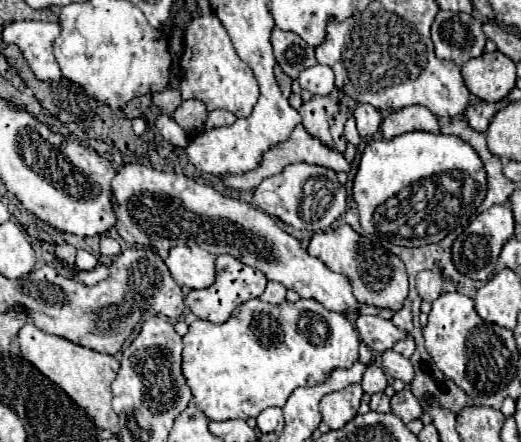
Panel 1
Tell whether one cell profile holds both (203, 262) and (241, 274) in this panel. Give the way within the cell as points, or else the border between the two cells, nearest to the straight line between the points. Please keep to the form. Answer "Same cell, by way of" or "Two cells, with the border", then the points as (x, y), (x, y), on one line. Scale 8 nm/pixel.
Two cells, with the border (191, 289), (195, 290), (209, 288), (210, 286), (212, 286), (212, 284), (214, 284), (214, 282), (216, 281), (215, 263), (217, 255)

